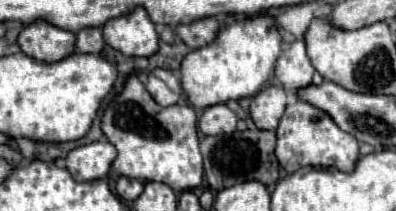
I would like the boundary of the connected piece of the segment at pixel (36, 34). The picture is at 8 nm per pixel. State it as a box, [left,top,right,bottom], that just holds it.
[19,21,75,61]

